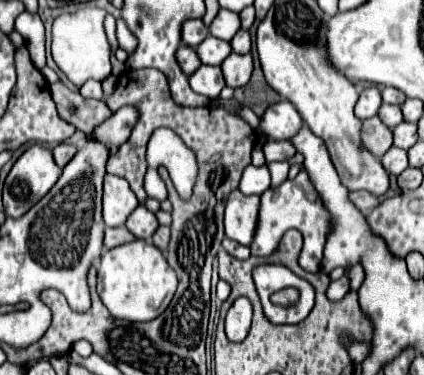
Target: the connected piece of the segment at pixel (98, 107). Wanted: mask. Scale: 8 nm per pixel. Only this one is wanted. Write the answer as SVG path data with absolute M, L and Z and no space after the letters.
M62 82L52 84L50 92L60 116L86 134L92 134L96 126L100 126L104 120L112 116L112 110L106 106L104 100L82 98L80 92L68 90Z

